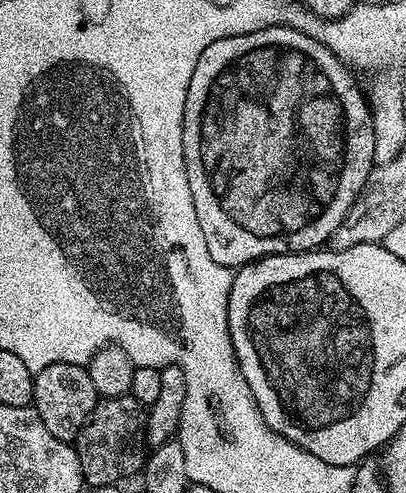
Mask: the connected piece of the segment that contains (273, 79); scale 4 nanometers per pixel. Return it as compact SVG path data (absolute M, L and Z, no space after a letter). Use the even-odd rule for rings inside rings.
M265 28L252 34L220 38L220 42L212 42L212 46L200 54L200 62L196 62L196 70L192 70L192 82L188 82L188 94L184 102L184 162L188 186L192 190L192 202L196 205L196 219L200 221L200 230L204 230L204 242L208 242L212 258L220 260L225 268L237 270L263 256L321 249L338 229L340 222L344 222L348 210L354 205L354 199L362 193L368 174L375 166L374 117L363 85L361 88L358 84L350 84L354 79L355 73L346 67L343 60L336 58L328 46L295 28Z

